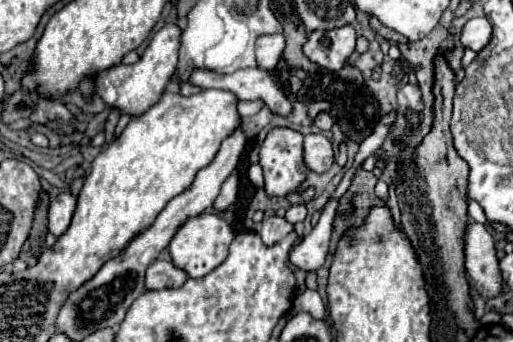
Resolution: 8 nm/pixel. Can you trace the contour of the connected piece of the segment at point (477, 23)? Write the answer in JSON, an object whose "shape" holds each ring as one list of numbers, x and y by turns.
{"shape":[[485,17,469,19,461,29,461,45,473,51,481,51,491,39,491,23]]}

